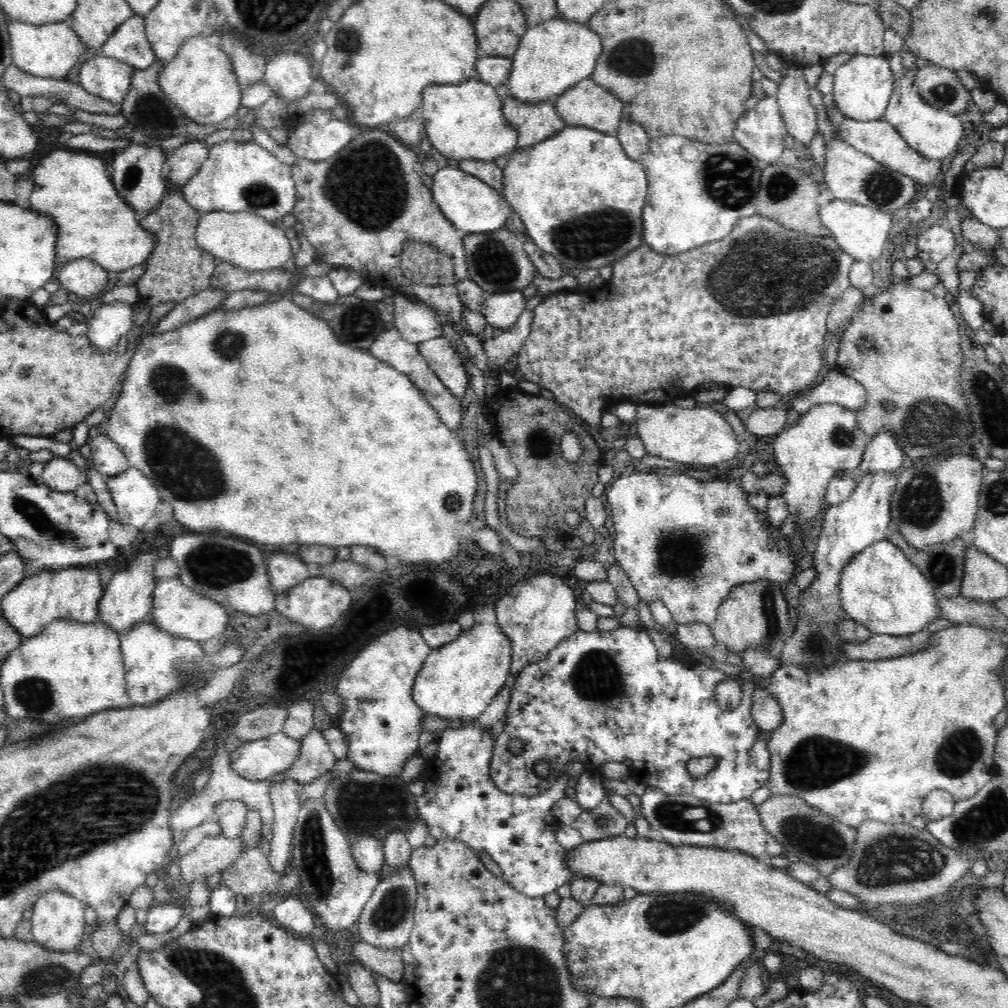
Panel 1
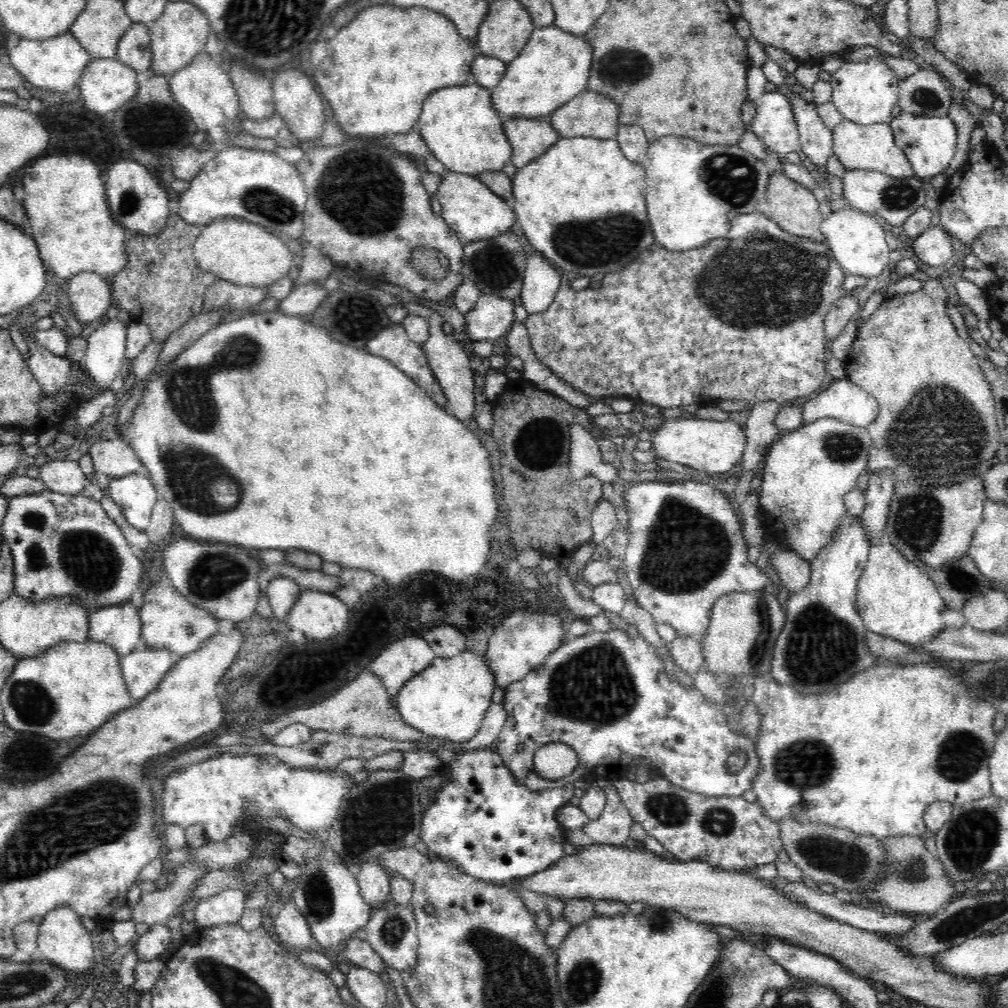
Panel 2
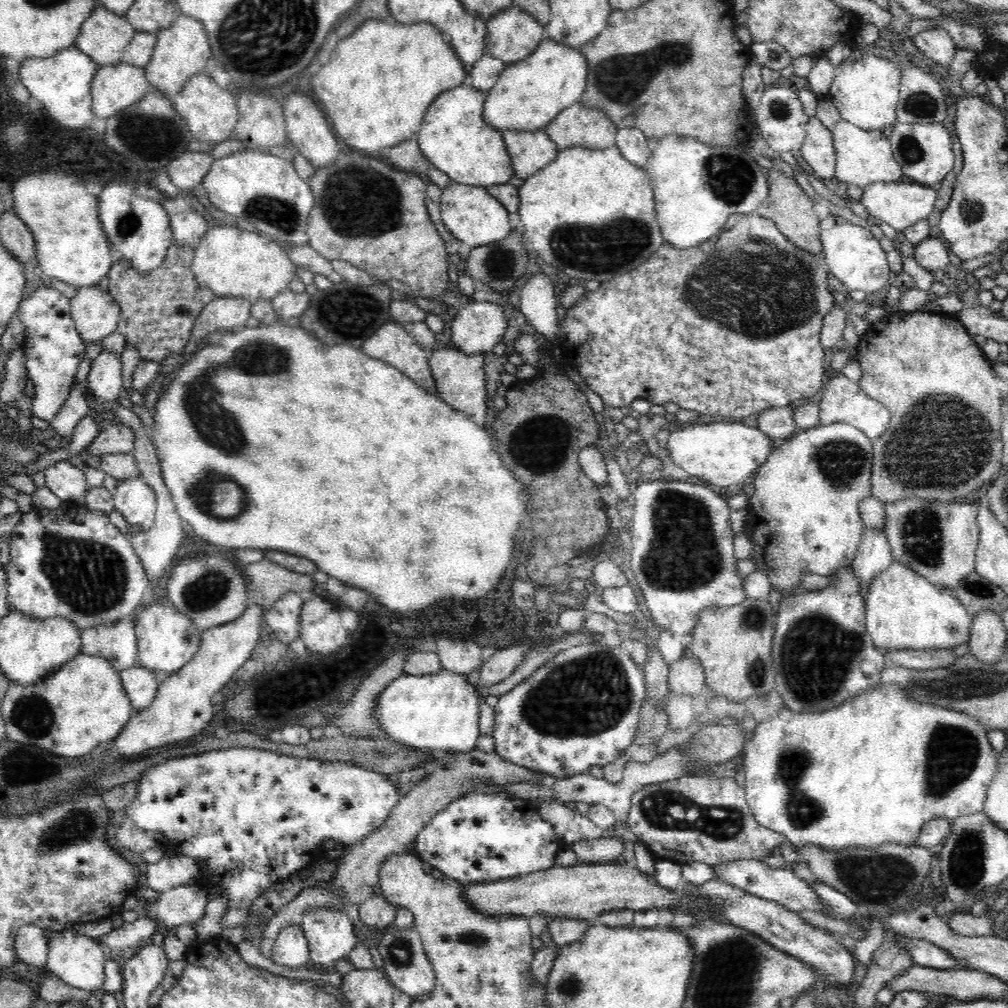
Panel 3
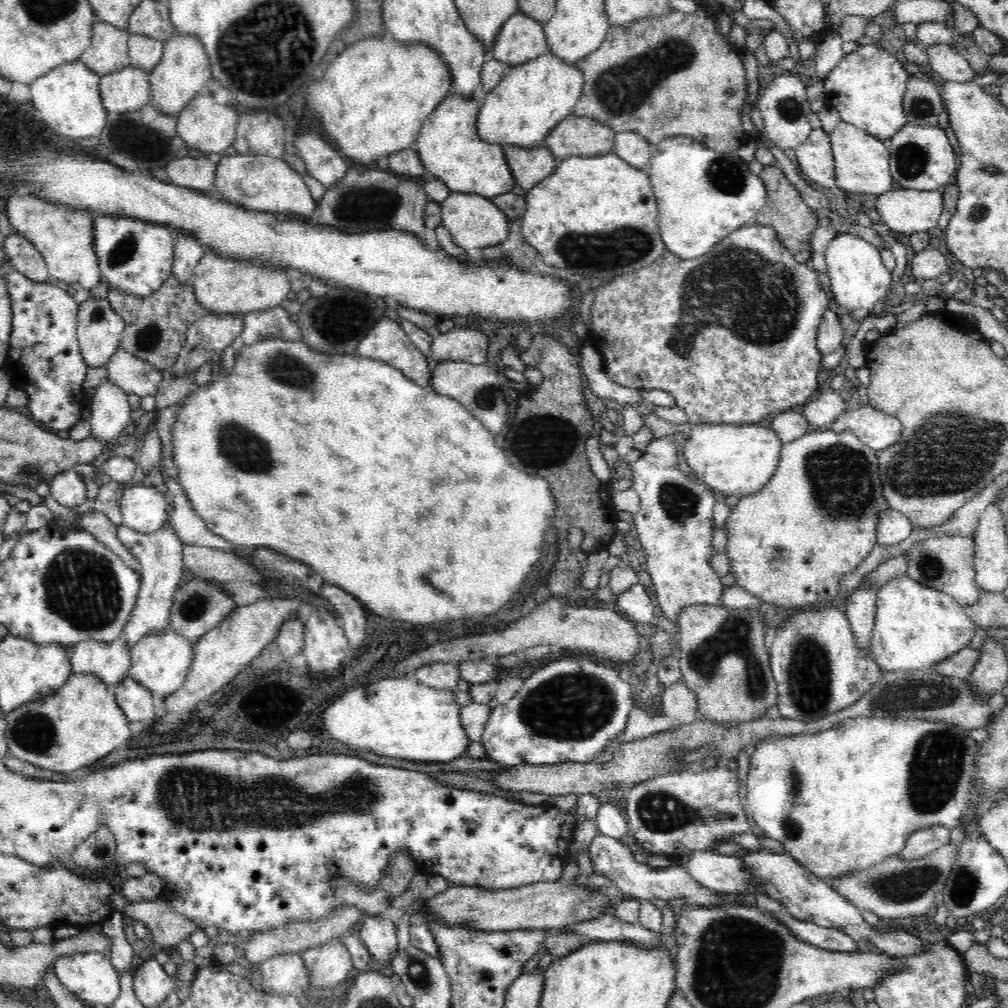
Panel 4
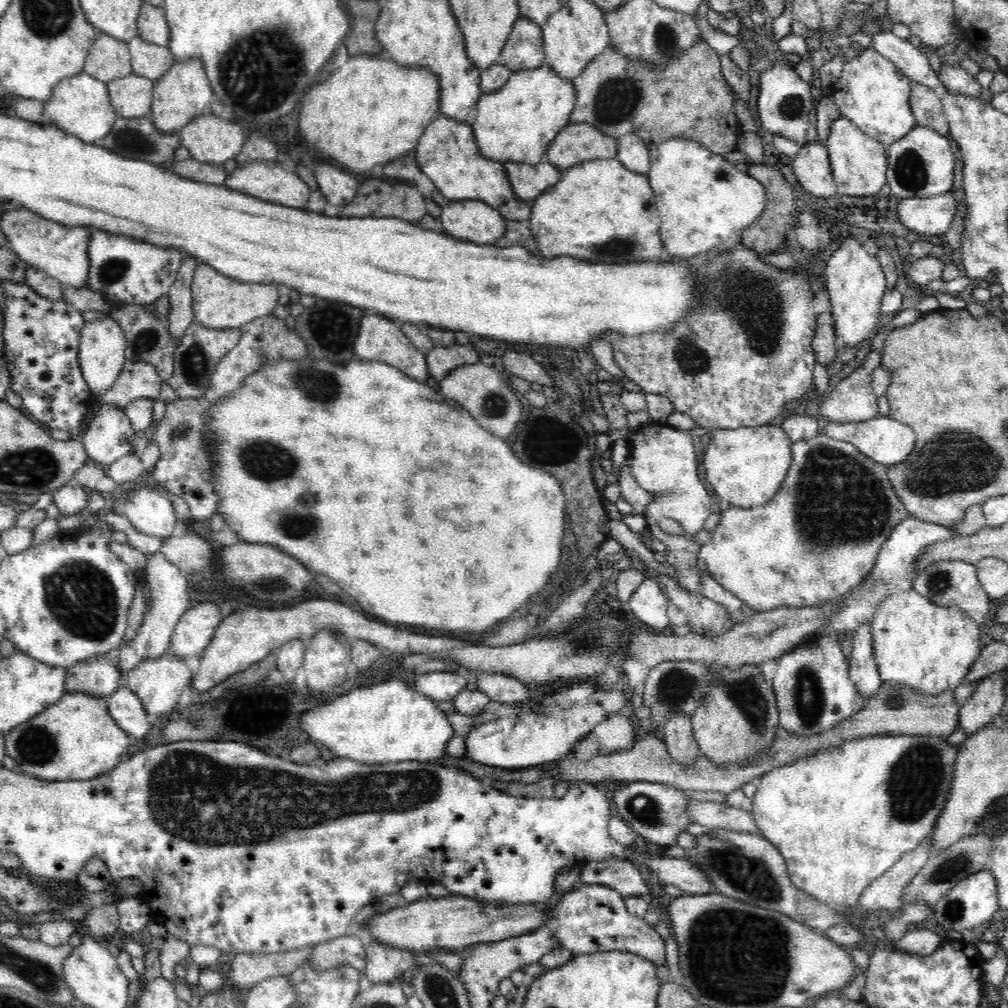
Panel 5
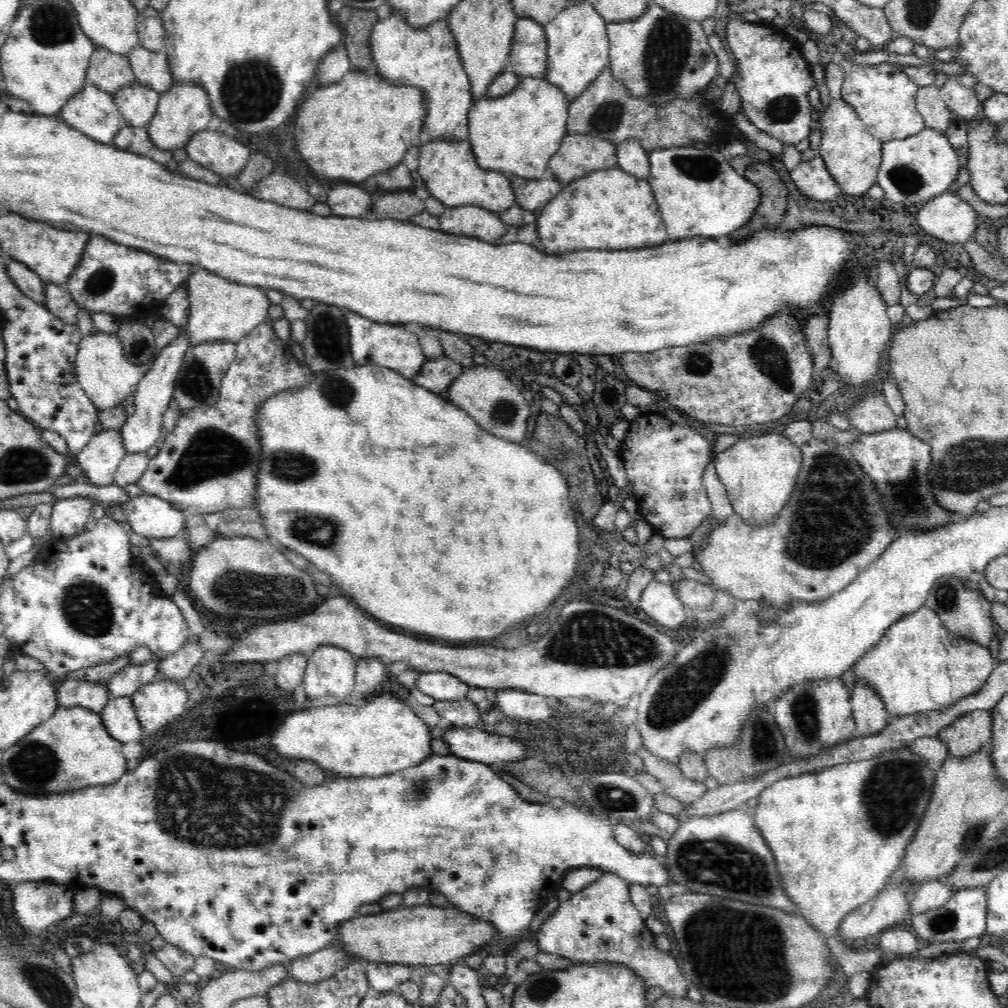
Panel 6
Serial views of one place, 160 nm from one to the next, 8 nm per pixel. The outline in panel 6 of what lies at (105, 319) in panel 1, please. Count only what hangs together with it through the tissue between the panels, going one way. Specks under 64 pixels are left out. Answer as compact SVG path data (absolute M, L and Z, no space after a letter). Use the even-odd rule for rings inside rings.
M103 428L94 434L86 448L76 455L83 468L82 479L94 486L114 484L114 476L126 453L120 431Z

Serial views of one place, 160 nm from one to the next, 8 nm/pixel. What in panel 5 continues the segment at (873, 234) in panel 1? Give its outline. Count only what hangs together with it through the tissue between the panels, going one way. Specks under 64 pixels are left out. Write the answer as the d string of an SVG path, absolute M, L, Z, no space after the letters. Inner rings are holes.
M846 240L836 250L825 267L825 288L832 305L832 318L837 343L840 346L858 346L869 336L874 336L880 322L882 296L887 290L887 280L877 257L872 258L856 240Z

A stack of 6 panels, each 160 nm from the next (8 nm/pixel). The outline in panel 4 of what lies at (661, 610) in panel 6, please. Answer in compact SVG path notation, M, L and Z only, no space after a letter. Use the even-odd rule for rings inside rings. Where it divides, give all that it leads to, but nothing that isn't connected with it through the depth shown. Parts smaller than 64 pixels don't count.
M634 584L632 588L626 590L626 593L618 596L617 604L620 614L628 621L654 622L654 614L656 614L657 607L652 604L644 584Z

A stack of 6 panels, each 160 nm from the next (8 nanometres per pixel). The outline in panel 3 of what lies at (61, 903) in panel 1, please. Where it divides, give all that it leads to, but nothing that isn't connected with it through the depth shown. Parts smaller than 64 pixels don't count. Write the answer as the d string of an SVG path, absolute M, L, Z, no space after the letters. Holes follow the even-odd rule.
M71 929L54 931L52 938L47 938L48 958L45 964L46 968L52 974L55 974L66 984L88 990L88 992L105 992L104 980L104 961L107 960L107 950L95 942L95 939L86 935L74 933Z

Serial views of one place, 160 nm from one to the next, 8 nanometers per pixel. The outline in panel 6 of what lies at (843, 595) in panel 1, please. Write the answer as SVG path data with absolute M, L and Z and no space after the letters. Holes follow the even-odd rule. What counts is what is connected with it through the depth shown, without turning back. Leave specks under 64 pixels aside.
M924 606L888 628L880 642L854 666L854 678L857 682L863 680L872 690L875 690L883 700L889 716L896 719L908 714L950 708L952 702L956 704L964 696L972 696L980 692L980 688L984 686L984 682L997 666L989 648L954 637L952 633L948 633L938 614Z

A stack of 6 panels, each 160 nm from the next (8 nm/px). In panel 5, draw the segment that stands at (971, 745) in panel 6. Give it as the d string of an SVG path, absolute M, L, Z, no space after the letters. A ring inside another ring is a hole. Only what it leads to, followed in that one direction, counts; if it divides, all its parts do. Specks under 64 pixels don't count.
M1004 671L995 673L990 677L974 683L974 694L968 698L968 702L963 704L959 710L958 729L963 730L968 737L985 730L989 725L993 724L995 719L998 719L1004 712L1007 702L1006 682L1003 681Z

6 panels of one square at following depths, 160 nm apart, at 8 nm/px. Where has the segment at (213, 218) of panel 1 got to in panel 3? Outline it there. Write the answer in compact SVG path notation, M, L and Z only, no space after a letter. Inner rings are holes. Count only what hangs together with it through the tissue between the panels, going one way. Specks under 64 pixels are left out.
M220 225L208 230L196 244L191 271L198 284L209 288L216 296L247 298L255 302L274 298L288 289L288 284L297 274L296 268L286 250L269 235Z

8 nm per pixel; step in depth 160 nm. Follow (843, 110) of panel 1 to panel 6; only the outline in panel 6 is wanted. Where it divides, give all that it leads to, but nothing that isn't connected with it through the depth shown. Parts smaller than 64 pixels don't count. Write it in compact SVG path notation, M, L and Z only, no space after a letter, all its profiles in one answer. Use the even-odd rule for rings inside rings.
M842 62L844 84L841 97L856 110L867 132L883 144L892 140L905 140L925 130L916 106L916 92L919 86L896 64L887 62L878 65Z

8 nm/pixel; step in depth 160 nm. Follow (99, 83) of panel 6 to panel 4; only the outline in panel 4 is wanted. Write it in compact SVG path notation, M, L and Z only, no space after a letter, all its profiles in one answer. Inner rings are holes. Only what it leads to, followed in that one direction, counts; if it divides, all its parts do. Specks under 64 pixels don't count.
M96 21L92 26L90 44L80 55L81 61L101 77L130 65L127 47L130 35L129 29Z

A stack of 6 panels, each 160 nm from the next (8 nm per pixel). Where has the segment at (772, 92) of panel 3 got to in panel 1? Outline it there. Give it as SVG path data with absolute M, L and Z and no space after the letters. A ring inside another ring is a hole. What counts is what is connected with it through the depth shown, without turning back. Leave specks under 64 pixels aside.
M766 96L754 109L745 110L737 121L734 142L764 165L781 161L785 138L789 136L777 97Z

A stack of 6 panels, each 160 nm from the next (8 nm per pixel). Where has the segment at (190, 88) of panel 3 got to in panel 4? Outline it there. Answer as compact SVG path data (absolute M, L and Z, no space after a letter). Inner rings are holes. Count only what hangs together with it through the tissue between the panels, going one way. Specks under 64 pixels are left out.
M209 90L200 92L190 104L186 104L183 112L177 114L177 132L185 146L200 151L204 157L218 158L236 141L236 130L241 110L232 108L231 104L219 105Z

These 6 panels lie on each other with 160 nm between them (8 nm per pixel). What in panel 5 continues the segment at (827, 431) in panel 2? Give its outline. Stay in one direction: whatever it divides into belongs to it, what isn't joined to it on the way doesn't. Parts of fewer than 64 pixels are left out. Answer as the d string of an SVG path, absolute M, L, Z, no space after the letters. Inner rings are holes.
M820 433L810 440L795 442L790 468L776 496L760 506L731 506L721 513L711 539L698 546L698 558L706 562L710 576L720 586L756 613L780 608L820 607L856 587L872 570L892 528L909 517L908 509L896 495L887 474L885 466L864 456L846 440L834 440Z

